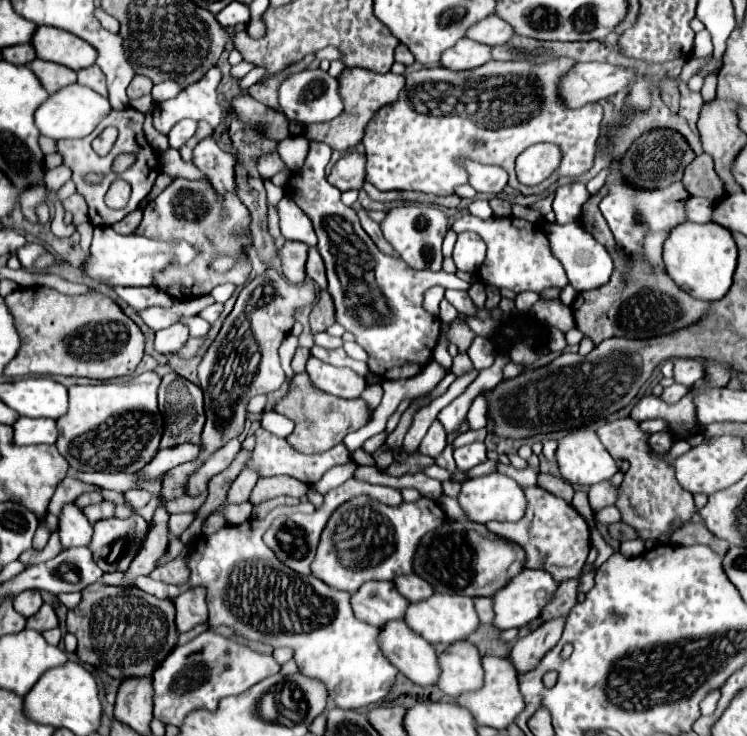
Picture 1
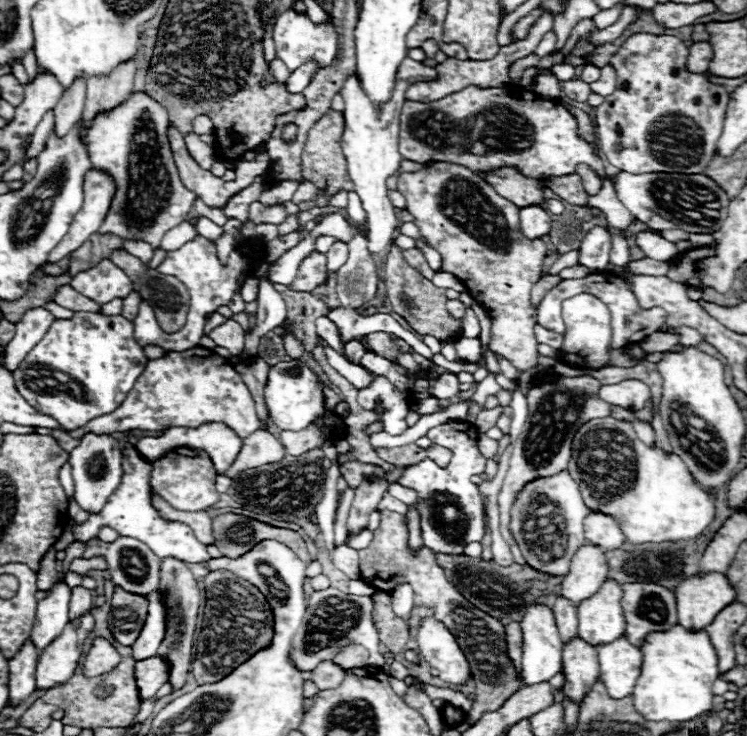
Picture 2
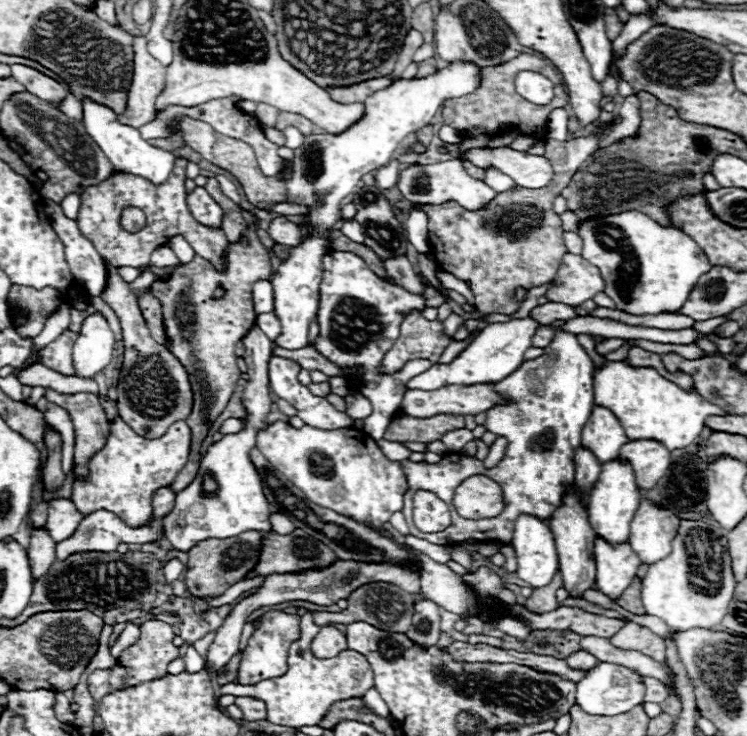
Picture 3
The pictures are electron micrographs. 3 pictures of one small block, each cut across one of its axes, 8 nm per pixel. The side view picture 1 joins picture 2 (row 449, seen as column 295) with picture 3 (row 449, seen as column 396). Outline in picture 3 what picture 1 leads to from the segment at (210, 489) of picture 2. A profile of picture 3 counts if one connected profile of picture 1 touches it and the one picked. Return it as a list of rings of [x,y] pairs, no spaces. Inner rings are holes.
[[[274,422],[268,426],[268,430],[258,434],[256,448],[278,472],[286,474],[286,478],[290,478],[290,482],[294,482],[294,486],[298,486],[306,494],[306,498],[322,508],[330,508],[360,524],[370,522],[376,528],[382,528],[394,512],[402,510],[402,500],[408,490],[404,470],[400,462],[388,460],[376,446],[376,440],[372,440],[362,430],[320,430],[312,426],[302,426],[300,430],[296,430],[288,422]]]

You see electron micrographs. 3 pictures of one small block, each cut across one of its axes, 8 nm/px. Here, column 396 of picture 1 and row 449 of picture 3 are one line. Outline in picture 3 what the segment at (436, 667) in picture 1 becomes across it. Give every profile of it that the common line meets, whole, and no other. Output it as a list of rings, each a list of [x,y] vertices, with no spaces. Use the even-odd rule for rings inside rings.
[[[654,440],[626,442],[626,446],[620,450],[620,458],[628,460],[634,466],[638,488],[648,490],[658,484],[658,478],[662,478],[670,466],[670,450],[666,450],[662,442]]]

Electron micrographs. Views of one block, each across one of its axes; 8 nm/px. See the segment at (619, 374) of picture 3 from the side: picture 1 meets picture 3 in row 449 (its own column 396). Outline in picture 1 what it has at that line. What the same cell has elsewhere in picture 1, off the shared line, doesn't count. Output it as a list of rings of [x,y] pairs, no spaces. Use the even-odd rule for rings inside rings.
[[[298,504],[298,506],[282,506],[272,510],[266,520],[248,520],[238,526],[224,526],[216,534],[208,538],[200,538],[195,541],[195,553],[190,558],[190,580],[188,588],[204,586],[208,590],[208,610],[210,610],[210,626],[226,624],[238,630],[246,640],[258,640],[264,644],[270,644],[274,648],[278,646],[290,646],[294,648],[294,660],[298,664],[298,670],[306,676],[318,678],[326,682],[330,698],[338,708],[362,708],[376,704],[388,696],[392,686],[396,684],[398,668],[392,666],[392,662],[384,656],[378,636],[380,630],[376,626],[370,626],[354,616],[352,604],[350,604],[350,592],[334,590],[326,582],[314,576],[302,576],[288,566],[282,566],[276,556],[272,556],[272,550],[262,542],[264,532],[272,524],[272,518],[276,516],[294,516],[294,514],[314,514],[313,504]]]

